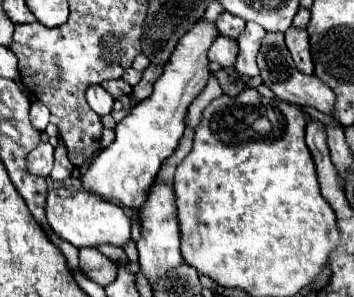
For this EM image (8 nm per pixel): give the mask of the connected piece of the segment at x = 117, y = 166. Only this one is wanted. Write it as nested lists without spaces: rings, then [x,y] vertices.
[[[205,17],[189,27],[189,31],[179,39],[169,63],[165,65],[165,71],[155,81],[153,95],[137,103],[131,113],[117,123],[115,141],[91,161],[87,173],[81,177],[85,191],[107,201],[117,201],[129,209],[137,209],[145,201],[161,163],[169,155],[173,155],[179,145],[185,129],[187,107],[207,85],[207,79],[211,75],[207,49],[217,35],[219,31],[215,23],[213,27],[209,27],[209,23],[205,23]]]

